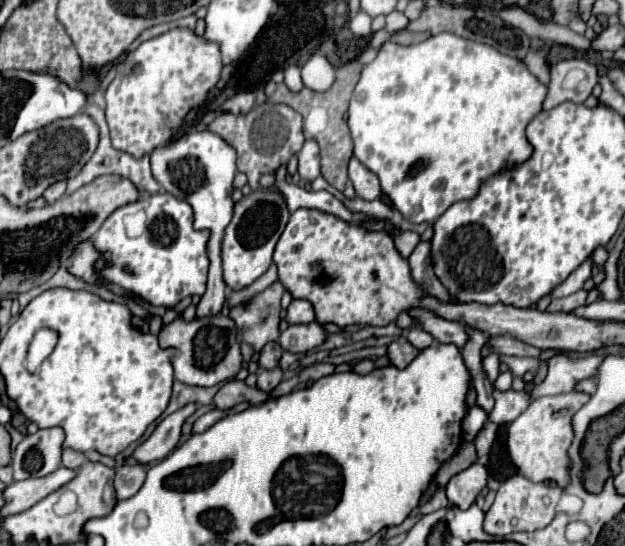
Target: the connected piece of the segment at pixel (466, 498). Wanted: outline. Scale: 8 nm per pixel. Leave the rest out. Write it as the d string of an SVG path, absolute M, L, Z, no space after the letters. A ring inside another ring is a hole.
M480 463L470 465L466 471L454 475L450 483L446 485L448 501L460 509L468 509L472 503L476 503L478 495L488 485L488 469Z

